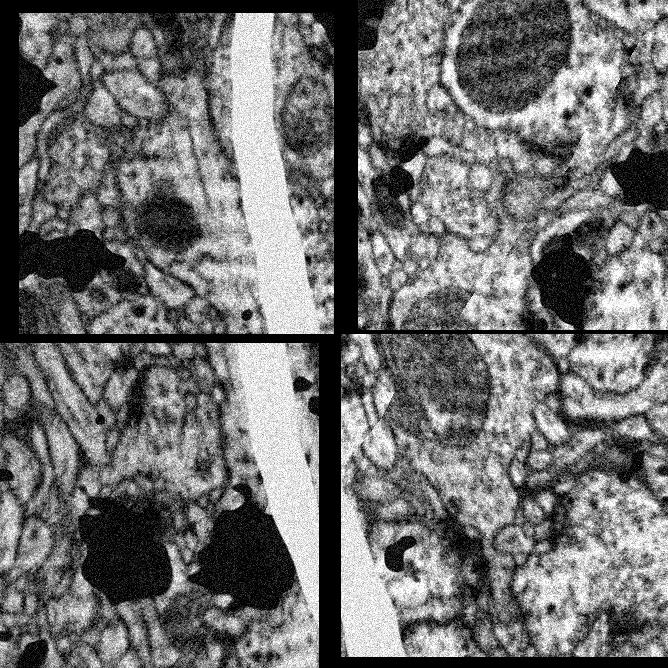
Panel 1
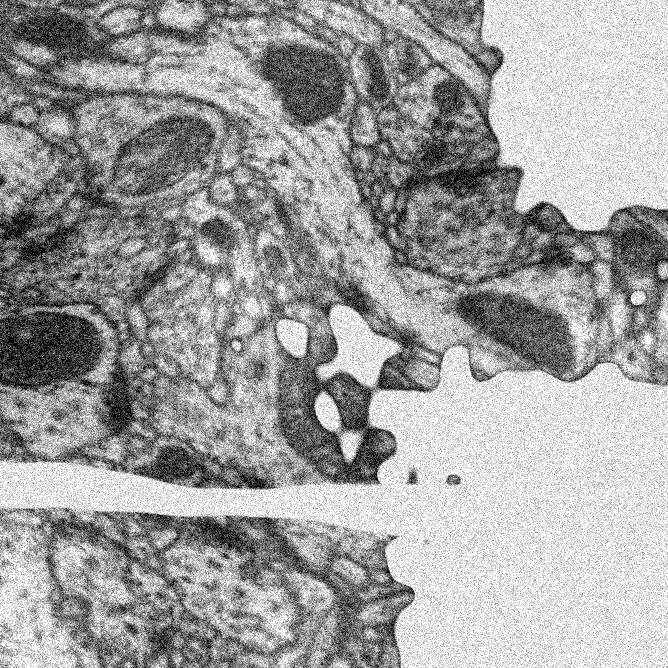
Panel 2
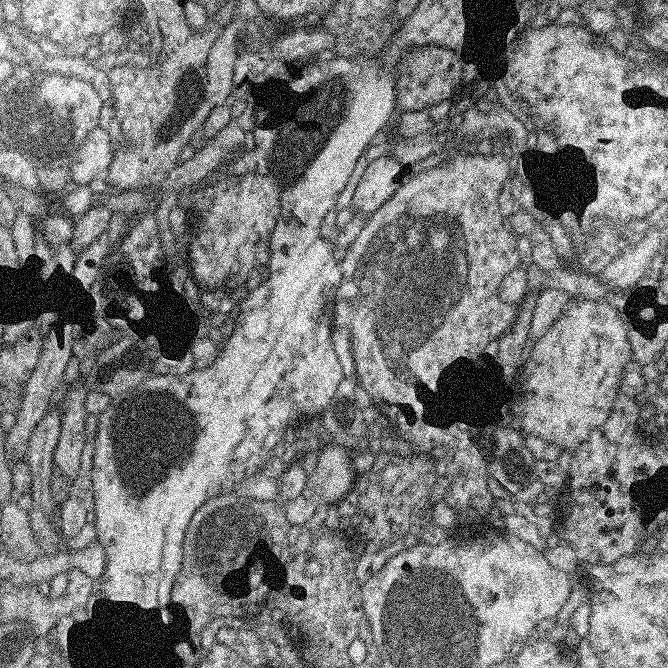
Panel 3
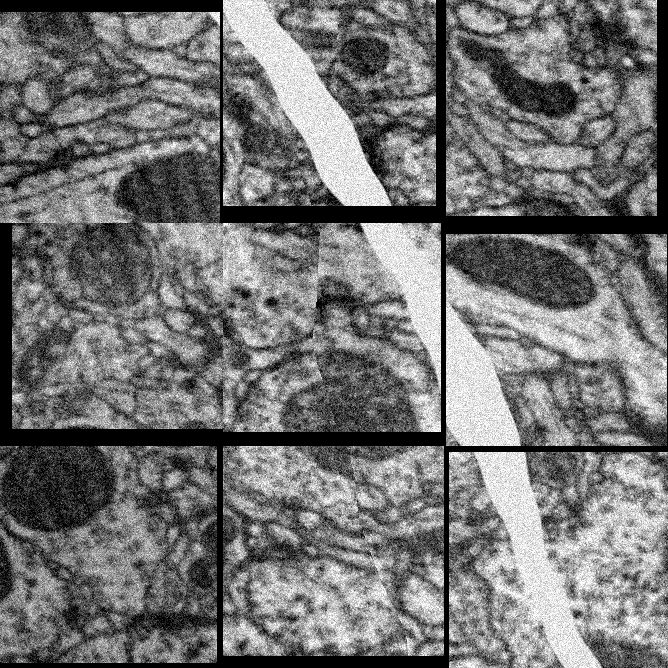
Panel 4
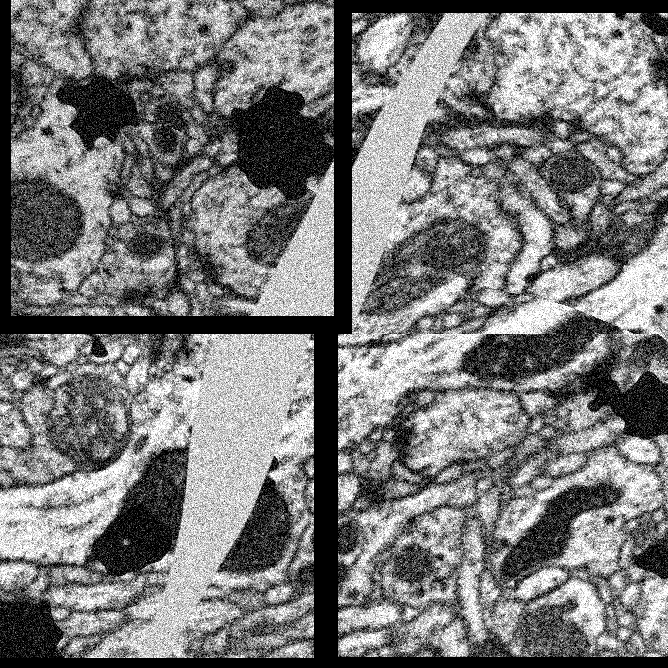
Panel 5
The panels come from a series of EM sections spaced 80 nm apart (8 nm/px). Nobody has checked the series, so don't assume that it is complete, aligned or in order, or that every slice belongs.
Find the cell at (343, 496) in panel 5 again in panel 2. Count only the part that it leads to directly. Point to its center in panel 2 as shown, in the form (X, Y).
(364, 131)

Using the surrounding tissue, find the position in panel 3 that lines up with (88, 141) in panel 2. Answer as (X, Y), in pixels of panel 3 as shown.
(204, 620)

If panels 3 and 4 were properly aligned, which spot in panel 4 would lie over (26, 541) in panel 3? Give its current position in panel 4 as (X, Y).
(64, 91)

